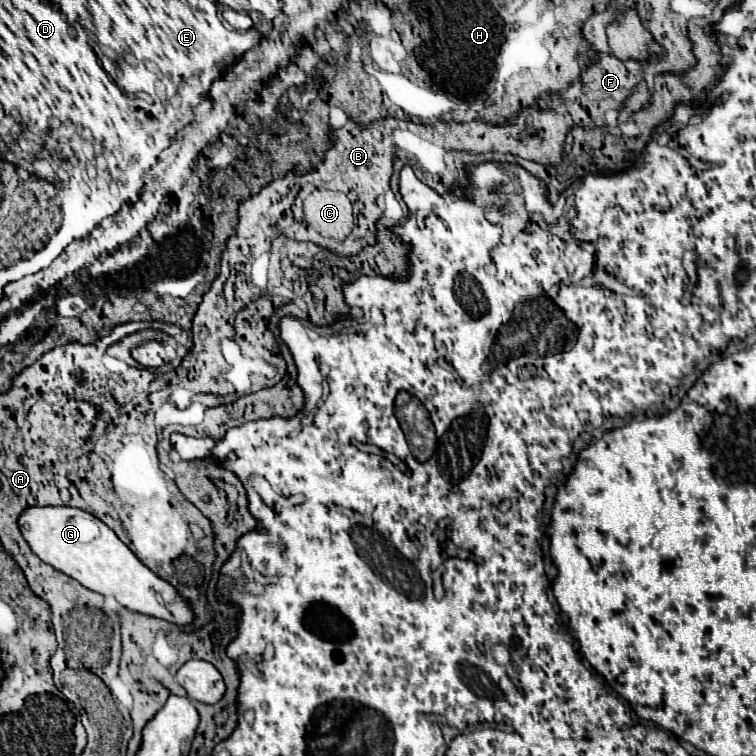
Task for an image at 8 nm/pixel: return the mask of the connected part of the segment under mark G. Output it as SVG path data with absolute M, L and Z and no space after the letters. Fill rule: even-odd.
M36 506L28 508L20 516L18 524L22 528L22 536L40 560L78 580L84 588L102 596L112 596L118 604L132 612L162 618L176 626L188 626L194 622L196 616L188 600L170 582L146 568L136 554L94 514L70 506Z

